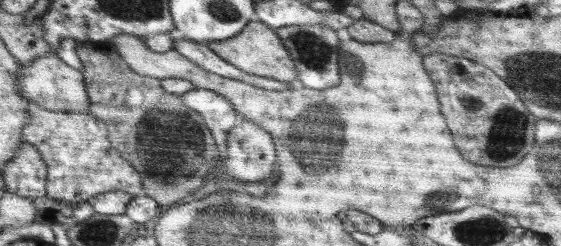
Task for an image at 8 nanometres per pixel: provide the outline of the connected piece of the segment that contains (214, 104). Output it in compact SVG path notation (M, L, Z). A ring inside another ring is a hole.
M196 88L185 92L180 97L186 106L202 115L218 147L220 158L226 158L228 131L241 120L230 101L211 90Z

